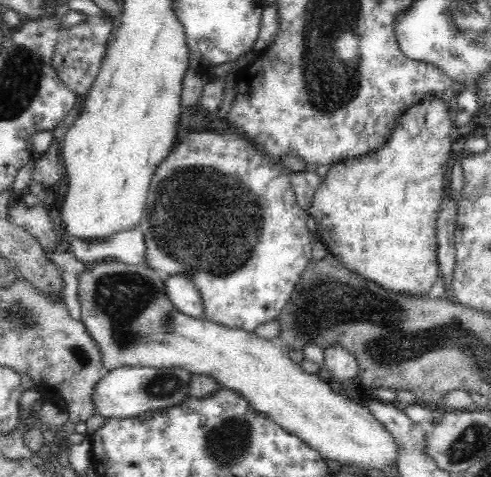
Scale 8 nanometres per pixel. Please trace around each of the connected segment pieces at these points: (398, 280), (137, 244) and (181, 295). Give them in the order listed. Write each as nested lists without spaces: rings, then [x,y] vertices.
[[[430,97],[429,100],[410,106],[410,108],[405,110],[404,116],[400,116],[400,124],[394,128],[392,136],[388,138],[388,141],[381,148],[374,149],[368,156],[356,158],[356,161],[338,162],[337,165],[333,165],[328,170],[326,177],[322,179],[322,184],[320,184],[318,191],[314,194],[310,212],[308,213],[314,219],[319,238],[326,245],[329,253],[340,259],[348,270],[358,273],[365,279],[374,280],[376,284],[380,284],[386,290],[404,292],[404,294],[410,294],[410,296],[416,296],[416,298],[426,298],[429,290],[433,288],[438,278],[436,219],[443,202],[444,176],[446,176],[446,171],[448,170],[448,160],[450,160],[452,148],[454,148],[452,146],[452,138],[450,138],[450,132],[452,132],[452,120],[450,118],[448,101],[442,101],[440,97]]]
[[[140,228],[123,231],[104,241],[82,241],[70,237],[67,250],[76,260],[86,264],[94,261],[120,261],[136,265],[145,260],[146,241]]]
[[[181,274],[165,276],[165,293],[169,295],[170,302],[176,310],[192,318],[202,318],[204,303],[202,303],[201,291],[192,280]]]

